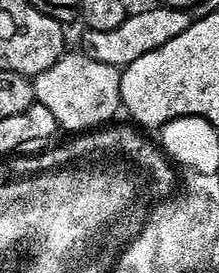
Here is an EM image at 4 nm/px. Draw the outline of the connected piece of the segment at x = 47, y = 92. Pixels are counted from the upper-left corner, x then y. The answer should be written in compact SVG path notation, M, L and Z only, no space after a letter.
M66 52L56 64L48 66L43 73L36 75L35 82L39 89L35 98L51 111L51 116L55 116L58 127L62 131L91 131L112 123L118 113L113 107L113 102L101 102L101 98L97 98L97 94L101 94L101 82L105 82L105 78L109 78L109 82L105 82L105 86L109 86L105 94L113 98L113 78L117 73L118 71L112 66L87 64L85 55L80 52L74 54Z

